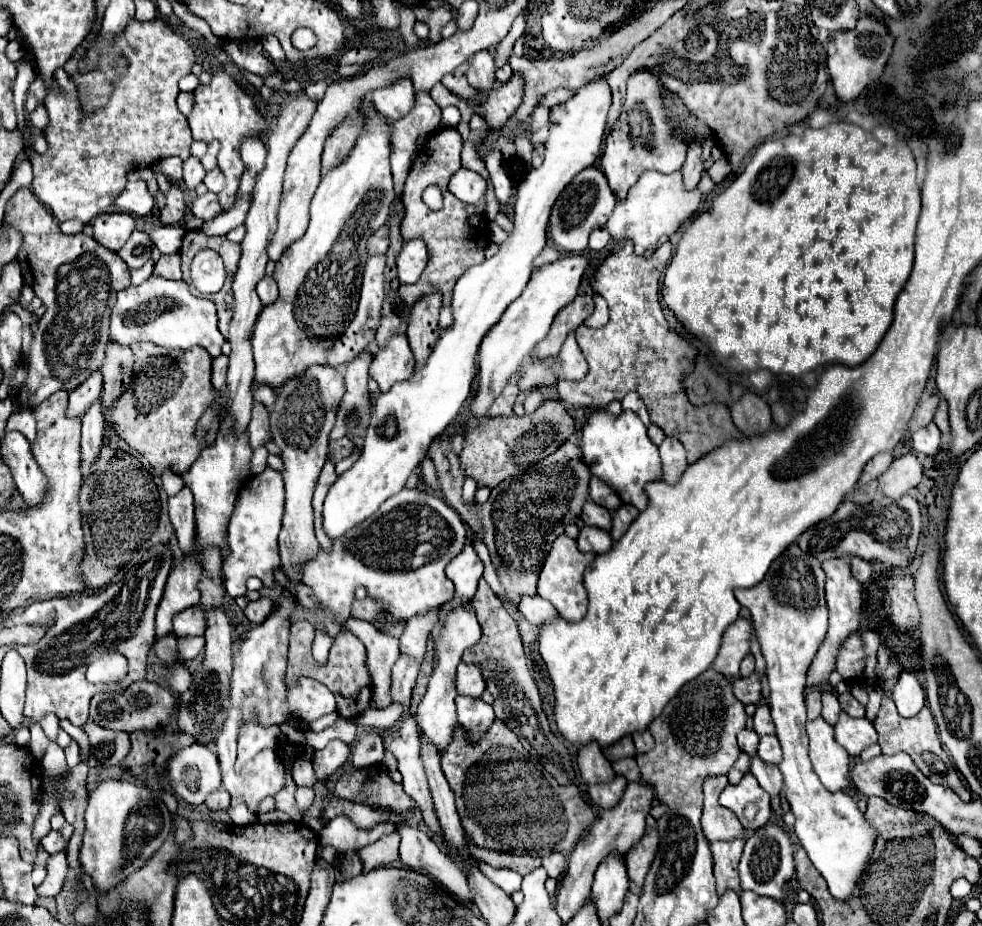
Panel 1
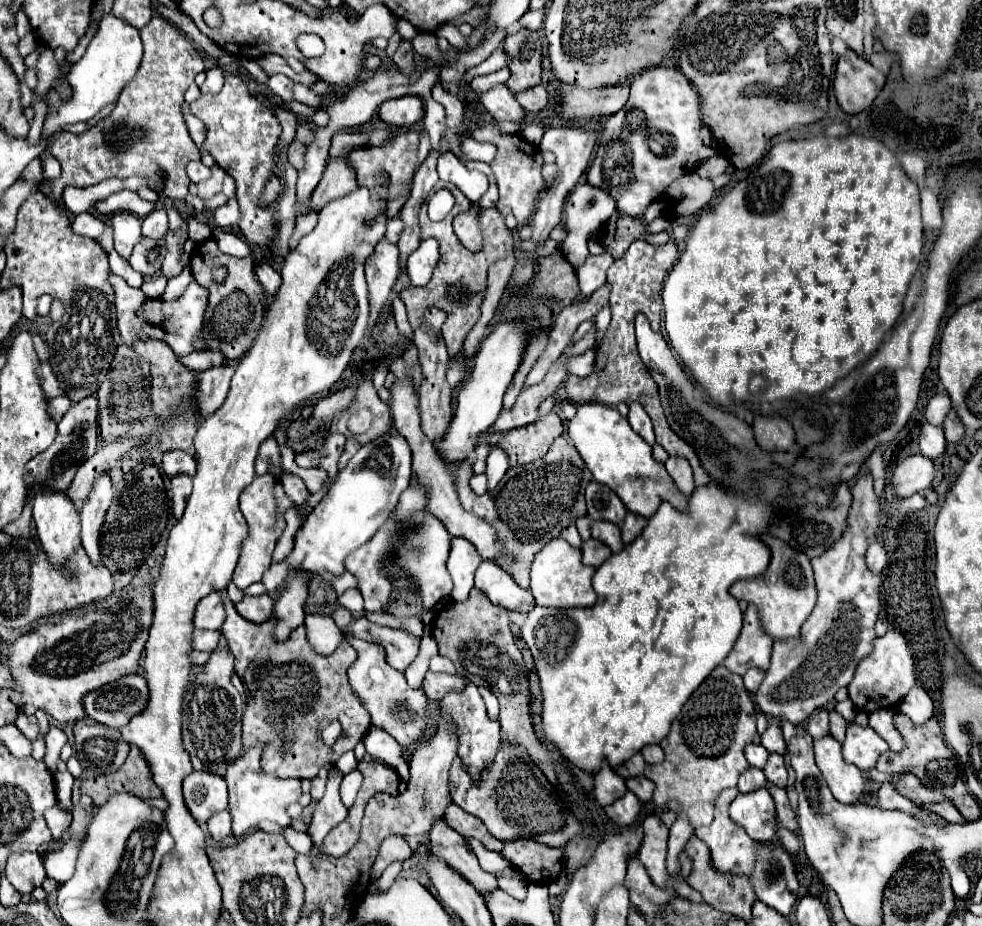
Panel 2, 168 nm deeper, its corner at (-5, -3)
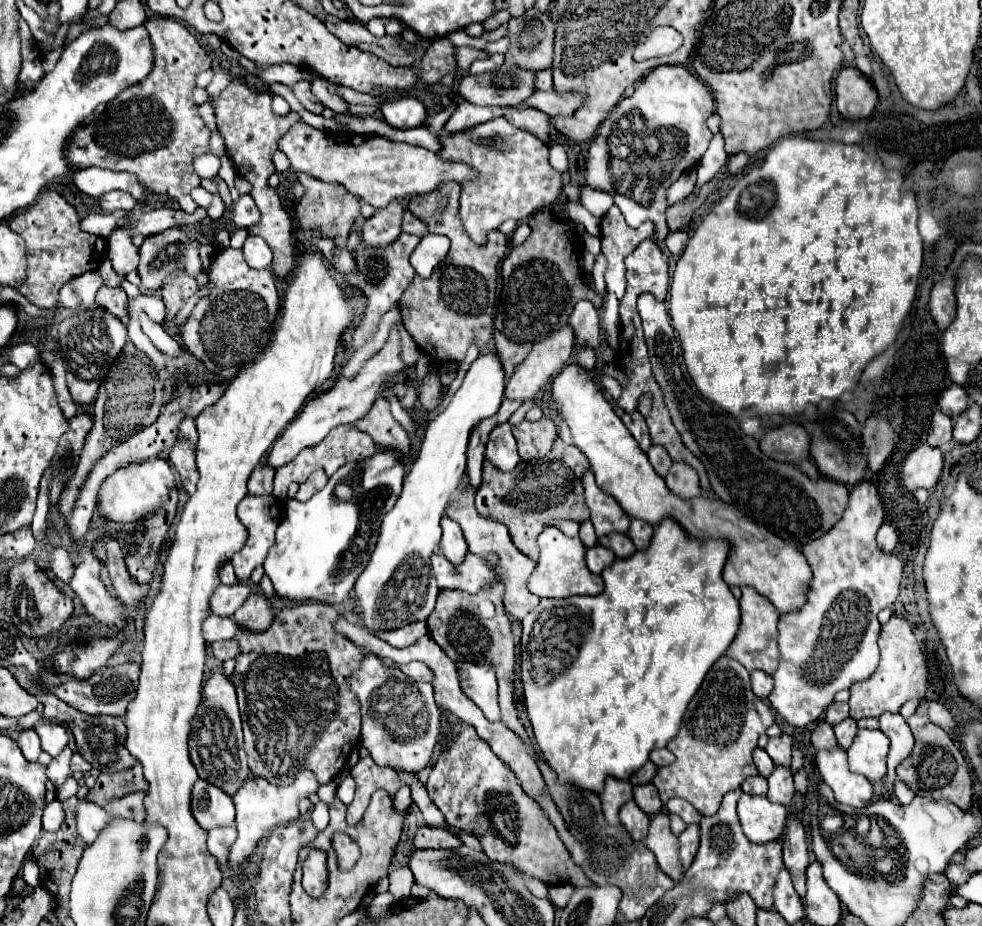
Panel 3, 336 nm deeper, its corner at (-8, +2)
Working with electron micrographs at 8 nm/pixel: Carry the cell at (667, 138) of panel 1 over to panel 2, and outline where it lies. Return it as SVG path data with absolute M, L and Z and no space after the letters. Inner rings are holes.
M650 67L632 79L628 105L608 117L596 159L586 173L588 183L614 197L618 213L638 217L666 185L694 171L700 161L700 129L698 93L690 81L678 69Z

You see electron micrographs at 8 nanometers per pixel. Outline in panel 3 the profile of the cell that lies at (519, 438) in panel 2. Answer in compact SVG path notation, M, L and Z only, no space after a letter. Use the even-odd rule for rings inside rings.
M541 418L537 422L523 420L513 428L513 436L517 440L521 460L529 462L529 460L543 458L551 450L557 438L557 428L549 418Z

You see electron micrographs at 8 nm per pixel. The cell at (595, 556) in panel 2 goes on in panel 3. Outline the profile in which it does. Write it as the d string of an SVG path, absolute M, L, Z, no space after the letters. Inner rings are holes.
M601 544L587 550L587 566L593 574L601 574L613 562L615 562L615 554L609 548L603 548Z

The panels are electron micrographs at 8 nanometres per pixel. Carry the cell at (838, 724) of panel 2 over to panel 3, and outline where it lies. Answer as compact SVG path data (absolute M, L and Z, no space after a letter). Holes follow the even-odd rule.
M845 718L845 720L839 722L837 726L833 726L833 730L835 730L835 736L837 736L839 746L841 746L843 750L847 750L847 748L851 746L855 734L857 734L857 724L855 724L855 720Z

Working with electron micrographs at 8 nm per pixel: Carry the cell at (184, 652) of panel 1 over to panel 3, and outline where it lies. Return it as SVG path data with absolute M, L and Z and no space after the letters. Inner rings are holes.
M209 616L203 624L203 634L207 642L217 642L217 640L231 640L237 634L237 624L233 618L223 618L223 616Z

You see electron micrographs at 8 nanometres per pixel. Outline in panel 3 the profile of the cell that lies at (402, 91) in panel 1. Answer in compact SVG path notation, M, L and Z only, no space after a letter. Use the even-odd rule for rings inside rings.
M397 98L393 102L385 102L381 106L381 114L387 124L391 124L397 130L409 130L425 124L427 110L417 98Z

